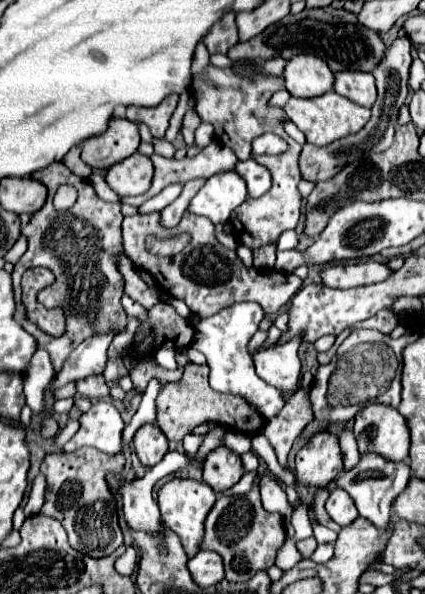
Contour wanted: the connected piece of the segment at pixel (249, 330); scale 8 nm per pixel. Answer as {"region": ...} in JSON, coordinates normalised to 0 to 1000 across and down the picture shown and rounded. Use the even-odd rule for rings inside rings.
{"region":[[[553,510],[544,517],[529,517],[525,524],[506,527],[501,534],[473,537],[449,584],[473,591],[487,601],[487,614],[496,618],[496,631],[492,631],[492,648],[506,658],[520,662],[548,662],[548,665],[567,665],[576,675],[591,675],[591,682],[600,682],[600,689],[609,689],[609,695],[619,695],[619,702],[642,702],[666,689],[666,672],[656,655],[628,648],[619,638],[605,635],[600,618],[595,618],[595,604],[581,594],[581,577],[595,567],[595,561],[609,554],[609,544],[619,537],[619,520],[605,510]]]}

